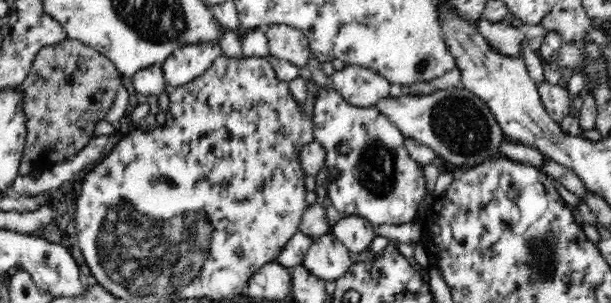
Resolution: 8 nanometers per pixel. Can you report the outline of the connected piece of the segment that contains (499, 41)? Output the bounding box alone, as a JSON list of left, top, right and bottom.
[477,17,526,59]

